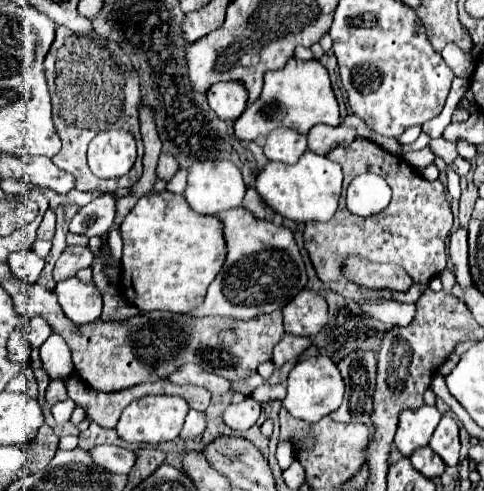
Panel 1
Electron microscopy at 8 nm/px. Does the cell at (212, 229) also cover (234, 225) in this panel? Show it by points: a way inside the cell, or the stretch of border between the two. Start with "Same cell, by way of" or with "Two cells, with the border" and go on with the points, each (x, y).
Two cells, with the border (198, 308), (204, 302), (208, 287), (219, 275), (228, 254), (224, 237), (224, 226), (222, 220), (216, 217), (216, 215)

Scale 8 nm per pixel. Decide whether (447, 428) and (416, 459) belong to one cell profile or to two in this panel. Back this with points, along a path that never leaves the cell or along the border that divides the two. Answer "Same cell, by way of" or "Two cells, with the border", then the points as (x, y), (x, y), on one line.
Two cells, with the border (429, 445), (436, 452), (436, 455), (439, 455), (440, 459), (443, 459), (443, 462), (446, 464), (446, 467)

